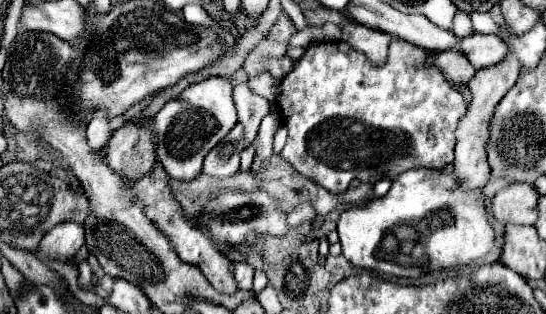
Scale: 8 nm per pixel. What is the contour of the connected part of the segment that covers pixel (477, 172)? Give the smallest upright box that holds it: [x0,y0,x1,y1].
[451,43,521,191]

